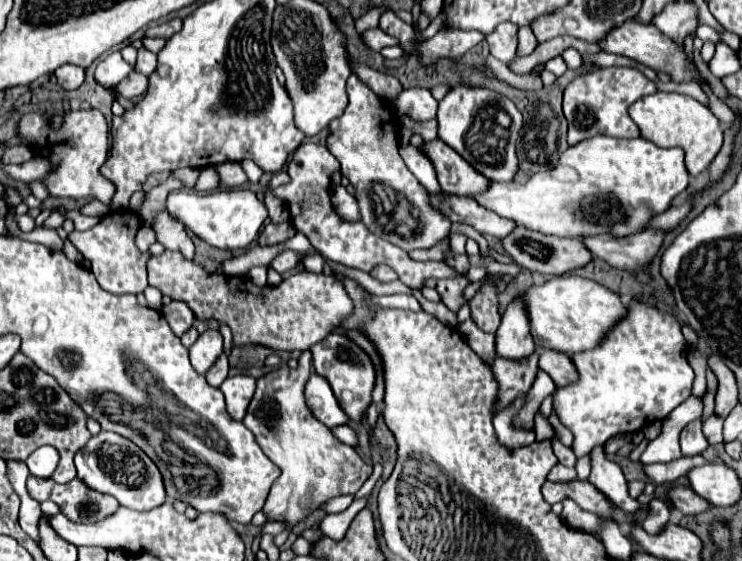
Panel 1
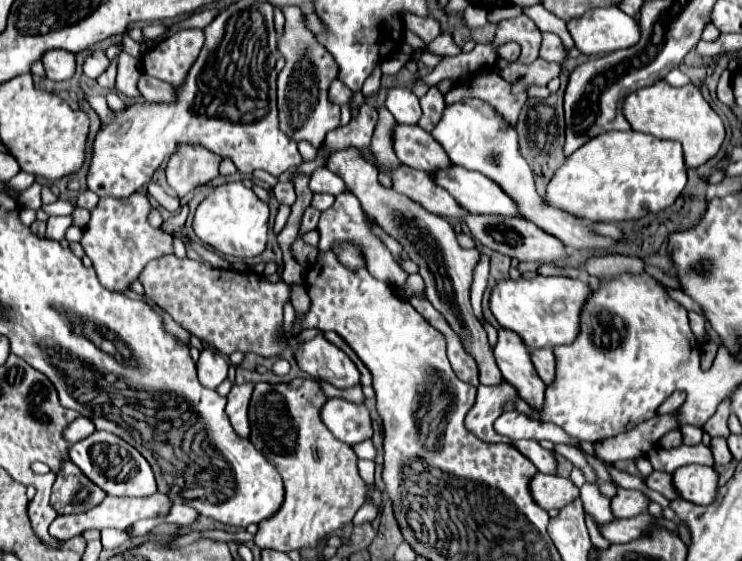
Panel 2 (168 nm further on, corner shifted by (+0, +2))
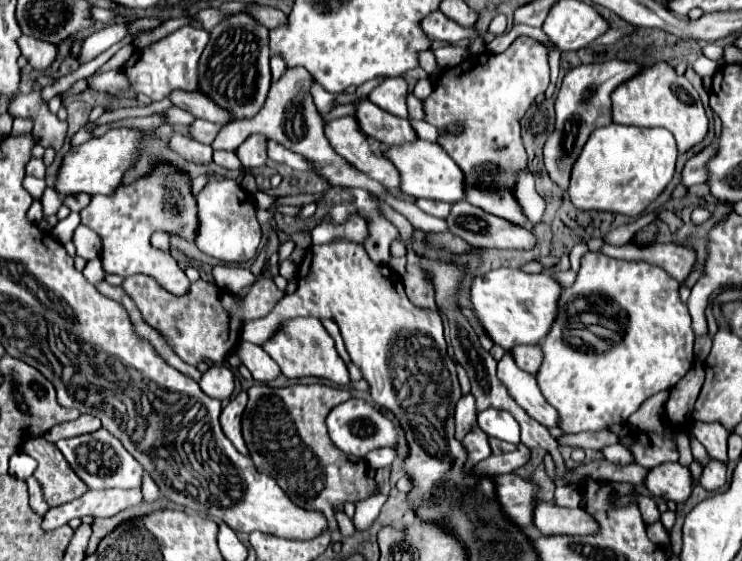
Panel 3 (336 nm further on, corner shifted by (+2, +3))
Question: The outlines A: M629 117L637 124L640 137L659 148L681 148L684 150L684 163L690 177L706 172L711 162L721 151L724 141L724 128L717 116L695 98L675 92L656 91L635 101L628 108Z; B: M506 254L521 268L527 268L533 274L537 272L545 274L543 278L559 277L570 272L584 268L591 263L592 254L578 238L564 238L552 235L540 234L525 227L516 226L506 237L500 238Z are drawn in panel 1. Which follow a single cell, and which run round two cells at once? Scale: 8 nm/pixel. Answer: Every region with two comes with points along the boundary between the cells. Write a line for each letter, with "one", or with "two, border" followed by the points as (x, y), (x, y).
A: one
B: one

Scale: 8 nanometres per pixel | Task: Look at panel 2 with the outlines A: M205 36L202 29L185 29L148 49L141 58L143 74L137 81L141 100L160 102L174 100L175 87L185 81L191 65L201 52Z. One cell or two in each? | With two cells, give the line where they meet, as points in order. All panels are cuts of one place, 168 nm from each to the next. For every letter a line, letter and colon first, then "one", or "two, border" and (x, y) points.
A: two, border (144, 73), (163, 79), (174, 87)

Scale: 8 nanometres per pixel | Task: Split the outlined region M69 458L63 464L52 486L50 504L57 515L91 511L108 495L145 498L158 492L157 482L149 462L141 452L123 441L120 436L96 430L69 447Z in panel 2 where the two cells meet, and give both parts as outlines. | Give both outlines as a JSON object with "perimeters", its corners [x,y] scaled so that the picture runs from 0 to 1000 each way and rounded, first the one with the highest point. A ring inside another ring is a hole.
{"perimeters":[[[[129,766],[93,797],[94,824],[142,879],[156,886],[195,888],[213,877],[212,859],[201,824],[190,806],[166,786],[162,777]]],[[[94,820],[85,827],[70,870],[67,898],[77,911],[77,918],[123,911],[146,884]]]]}

